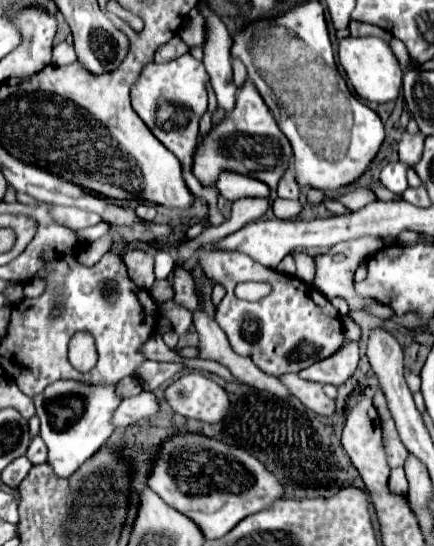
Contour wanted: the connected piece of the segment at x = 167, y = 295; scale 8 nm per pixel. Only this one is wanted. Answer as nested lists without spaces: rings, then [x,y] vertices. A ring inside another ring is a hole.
[[[156,280],[156,282],[152,284],[152,288],[150,288],[150,294],[152,294],[154,300],[158,300],[158,302],[162,304],[162,302],[172,300],[174,288],[172,288],[172,284],[170,284],[168,280]]]

